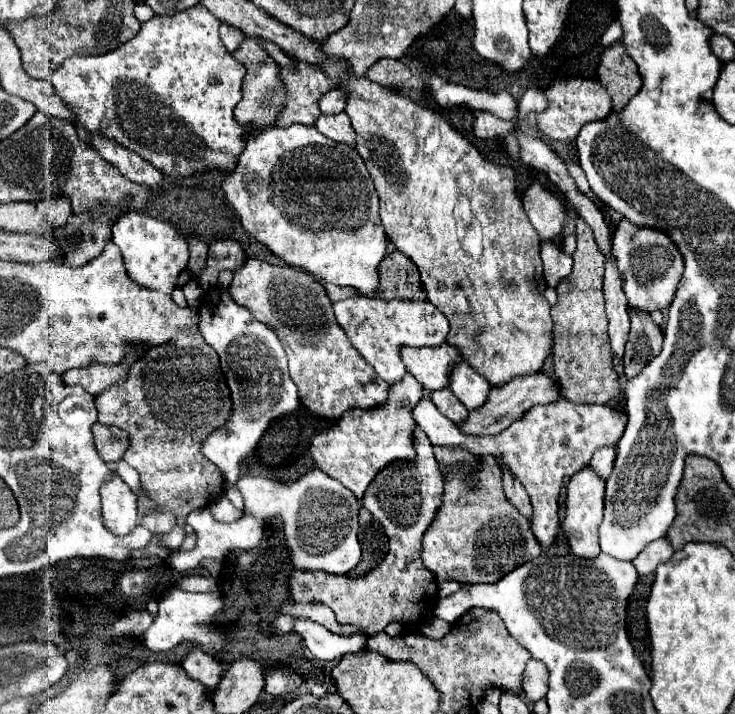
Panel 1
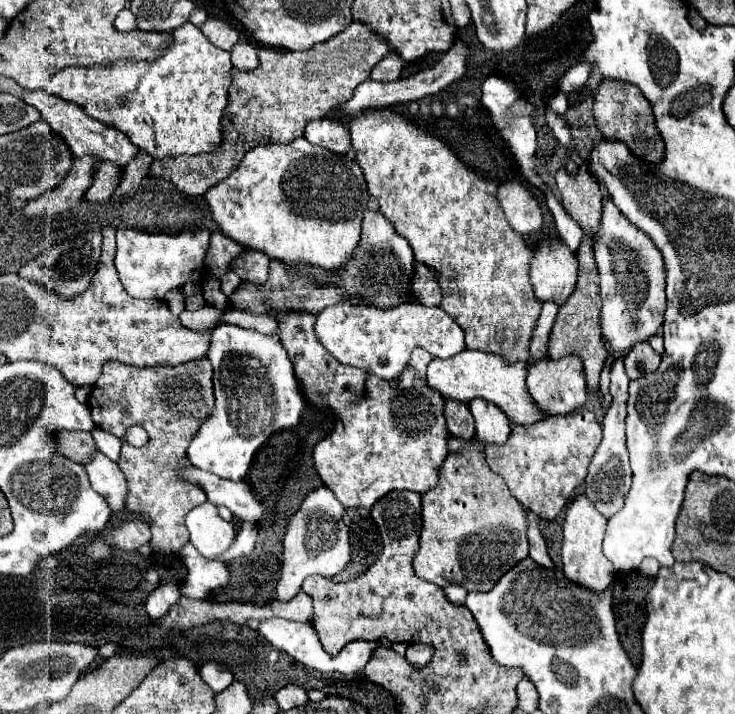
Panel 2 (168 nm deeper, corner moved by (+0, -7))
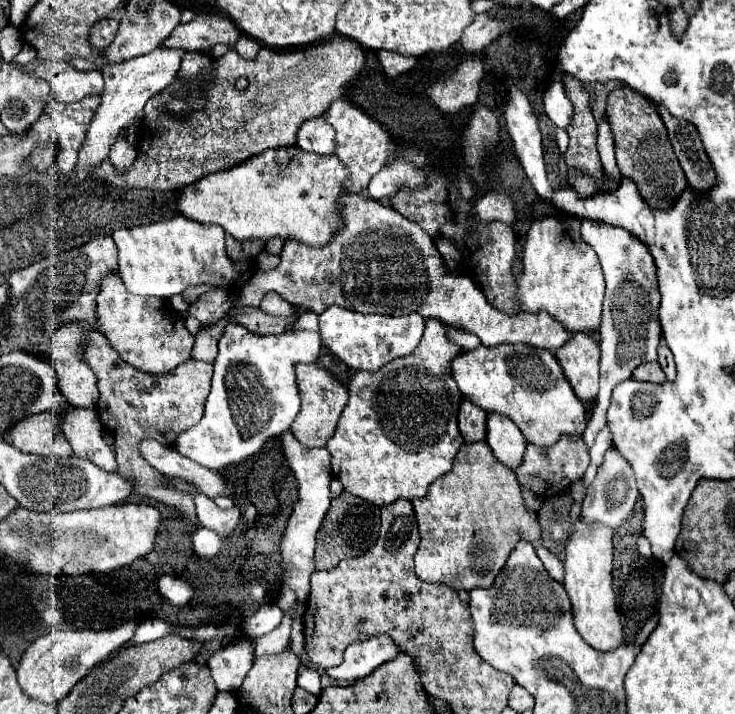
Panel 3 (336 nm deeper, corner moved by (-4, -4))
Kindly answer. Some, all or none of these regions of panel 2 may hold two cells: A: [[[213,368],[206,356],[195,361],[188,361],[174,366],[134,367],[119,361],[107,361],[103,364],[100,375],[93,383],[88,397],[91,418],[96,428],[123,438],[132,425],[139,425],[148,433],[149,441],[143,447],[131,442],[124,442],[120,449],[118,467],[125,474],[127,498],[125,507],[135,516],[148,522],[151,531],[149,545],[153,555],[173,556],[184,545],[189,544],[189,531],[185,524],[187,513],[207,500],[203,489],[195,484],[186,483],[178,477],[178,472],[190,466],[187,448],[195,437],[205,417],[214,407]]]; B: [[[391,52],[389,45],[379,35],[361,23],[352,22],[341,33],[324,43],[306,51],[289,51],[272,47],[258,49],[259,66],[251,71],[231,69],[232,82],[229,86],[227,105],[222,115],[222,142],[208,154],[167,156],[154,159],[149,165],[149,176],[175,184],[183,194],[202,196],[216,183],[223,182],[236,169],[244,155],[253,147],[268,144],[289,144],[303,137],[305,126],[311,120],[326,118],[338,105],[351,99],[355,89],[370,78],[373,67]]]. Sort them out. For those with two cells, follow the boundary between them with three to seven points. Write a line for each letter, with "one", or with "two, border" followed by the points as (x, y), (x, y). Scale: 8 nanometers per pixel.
A: one
B: one

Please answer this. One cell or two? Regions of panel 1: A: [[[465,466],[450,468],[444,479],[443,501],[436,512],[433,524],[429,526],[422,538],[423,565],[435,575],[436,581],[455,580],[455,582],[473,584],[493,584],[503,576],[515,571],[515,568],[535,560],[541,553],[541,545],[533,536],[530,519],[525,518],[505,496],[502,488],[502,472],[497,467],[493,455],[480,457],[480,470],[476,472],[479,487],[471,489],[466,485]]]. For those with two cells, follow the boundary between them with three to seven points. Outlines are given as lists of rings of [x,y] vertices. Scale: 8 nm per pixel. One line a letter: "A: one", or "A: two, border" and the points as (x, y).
A: one

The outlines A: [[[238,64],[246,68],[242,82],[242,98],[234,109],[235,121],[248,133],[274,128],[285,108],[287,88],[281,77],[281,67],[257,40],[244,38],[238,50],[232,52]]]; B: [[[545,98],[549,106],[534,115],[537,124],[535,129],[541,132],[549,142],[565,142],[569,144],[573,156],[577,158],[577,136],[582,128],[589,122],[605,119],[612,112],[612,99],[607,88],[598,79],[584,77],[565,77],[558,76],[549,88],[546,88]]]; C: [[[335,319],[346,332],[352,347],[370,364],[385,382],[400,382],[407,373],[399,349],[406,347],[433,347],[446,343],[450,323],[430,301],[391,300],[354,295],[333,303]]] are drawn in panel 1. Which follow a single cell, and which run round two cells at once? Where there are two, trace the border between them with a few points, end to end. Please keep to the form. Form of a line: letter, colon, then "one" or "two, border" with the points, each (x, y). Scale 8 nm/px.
A: one
B: one
C: one

